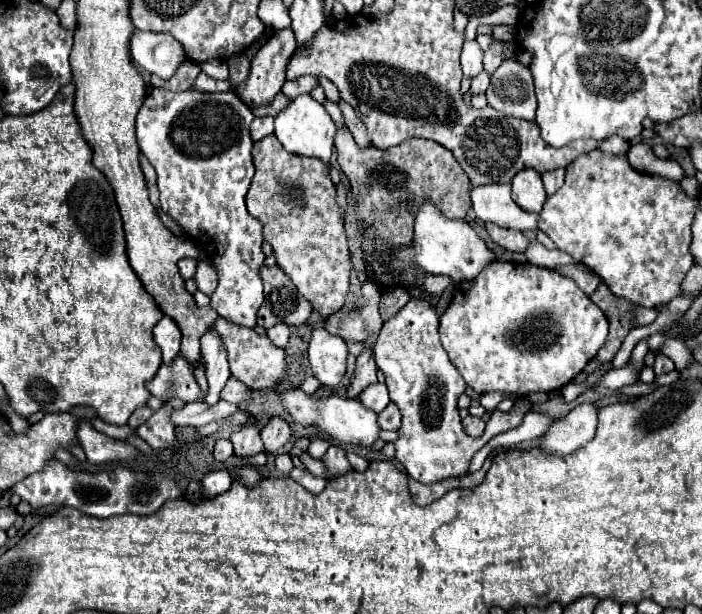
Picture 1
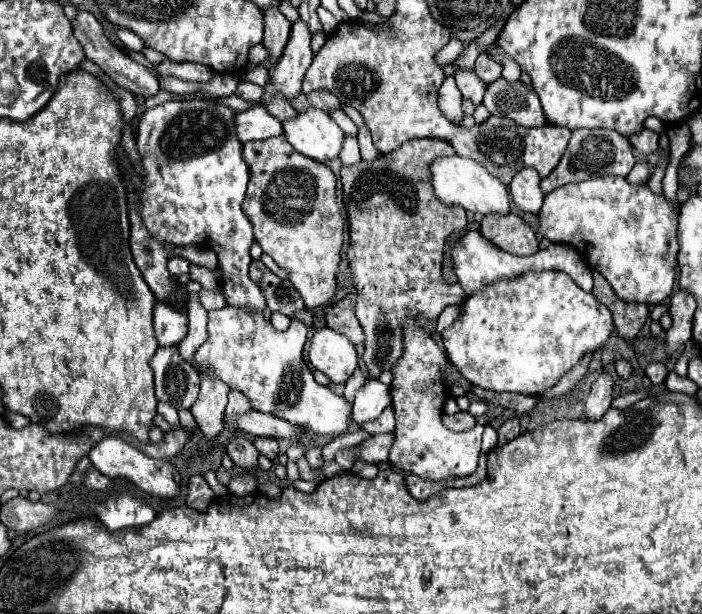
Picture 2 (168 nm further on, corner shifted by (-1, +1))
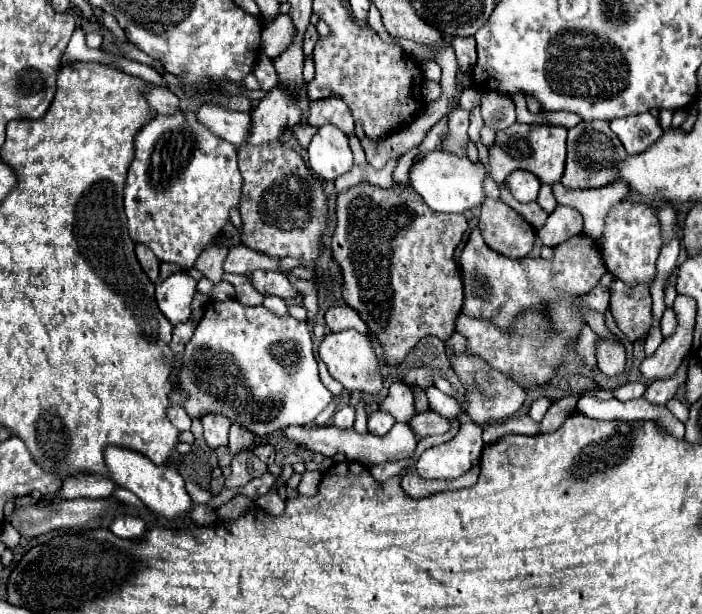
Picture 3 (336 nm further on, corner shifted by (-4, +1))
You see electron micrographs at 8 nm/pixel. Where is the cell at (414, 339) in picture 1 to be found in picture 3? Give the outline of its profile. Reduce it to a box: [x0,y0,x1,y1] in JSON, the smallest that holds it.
[416,421,482,479]

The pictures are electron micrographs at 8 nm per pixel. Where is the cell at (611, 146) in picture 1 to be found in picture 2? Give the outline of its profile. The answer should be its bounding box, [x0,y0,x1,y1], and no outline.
[541,129,635,195]

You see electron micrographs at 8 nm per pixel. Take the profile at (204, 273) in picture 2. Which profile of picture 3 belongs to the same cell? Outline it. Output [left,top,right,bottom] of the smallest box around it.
[196,243,228,283]

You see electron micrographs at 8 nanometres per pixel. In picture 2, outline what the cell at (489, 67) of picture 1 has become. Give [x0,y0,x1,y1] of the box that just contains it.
[475,53,501,85]

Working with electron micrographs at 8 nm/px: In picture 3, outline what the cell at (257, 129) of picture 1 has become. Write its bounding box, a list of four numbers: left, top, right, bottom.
[198,105,252,147]

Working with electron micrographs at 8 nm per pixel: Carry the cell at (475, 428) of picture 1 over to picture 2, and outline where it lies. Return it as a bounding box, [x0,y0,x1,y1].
[443,411,475,431]

